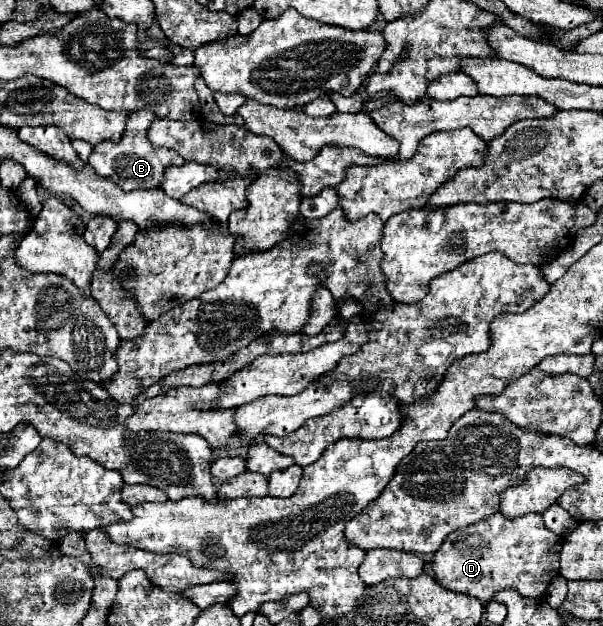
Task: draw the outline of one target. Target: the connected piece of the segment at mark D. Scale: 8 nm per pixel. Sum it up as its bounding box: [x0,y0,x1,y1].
[430,513,560,603]

